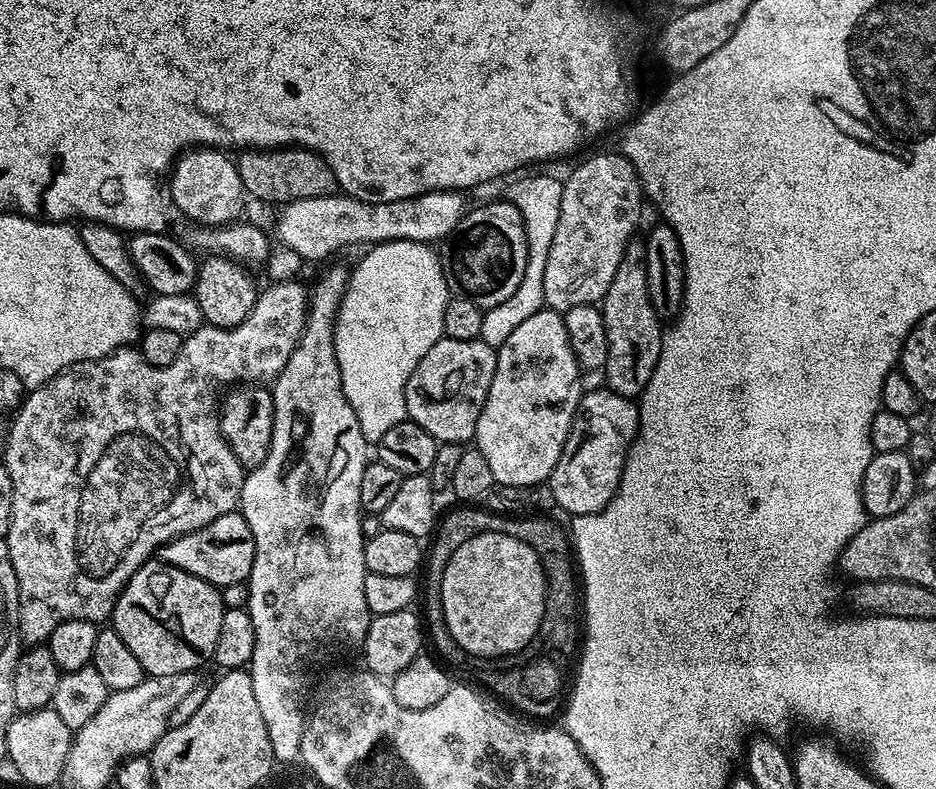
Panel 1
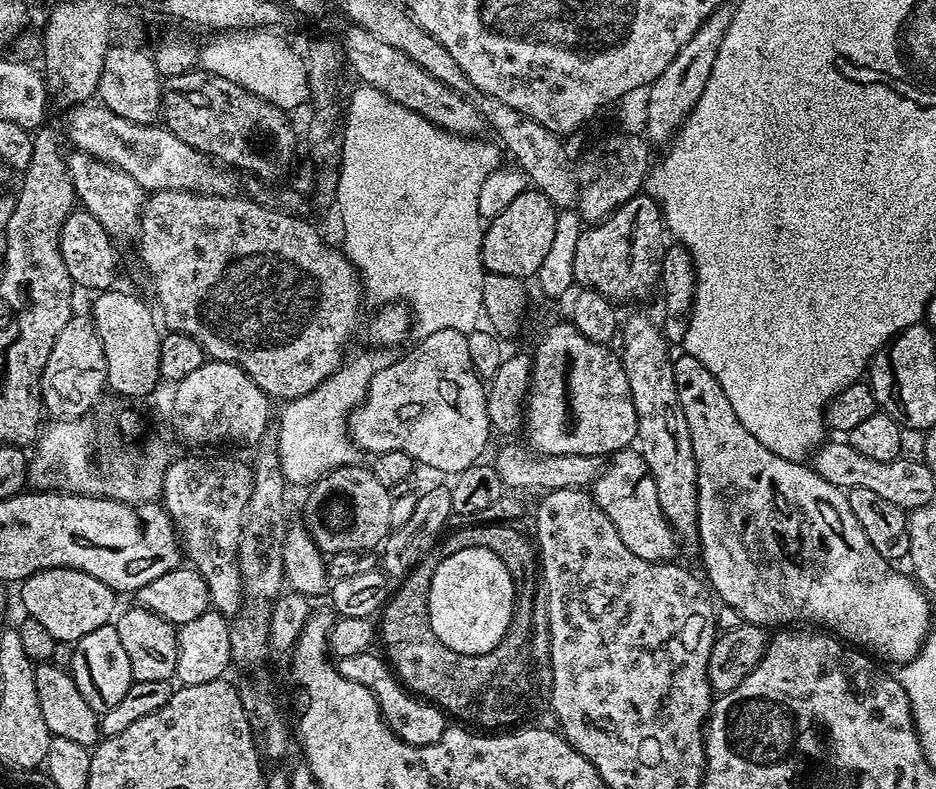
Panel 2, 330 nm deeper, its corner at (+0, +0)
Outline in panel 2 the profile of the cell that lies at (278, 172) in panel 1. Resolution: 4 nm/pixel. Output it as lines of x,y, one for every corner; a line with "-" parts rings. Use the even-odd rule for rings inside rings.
203,70
169,76
162,84
160,107
163,127
186,142
186,146
194,146
194,150
229,169
240,168
241,173
254,175
262,181
280,182
292,168
296,132
288,121
289,113
250,94
242,86
230,82
230,78

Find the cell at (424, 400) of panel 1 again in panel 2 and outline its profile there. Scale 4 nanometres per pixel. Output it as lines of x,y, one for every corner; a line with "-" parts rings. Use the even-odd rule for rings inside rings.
438,330
423,337
417,348
404,357
393,359
374,378
364,395
364,401
348,417
348,435
364,454
401,452
410,454
417,465
433,468
436,472
465,472
481,459
488,444
488,398
485,385
470,362
468,337
458,330

